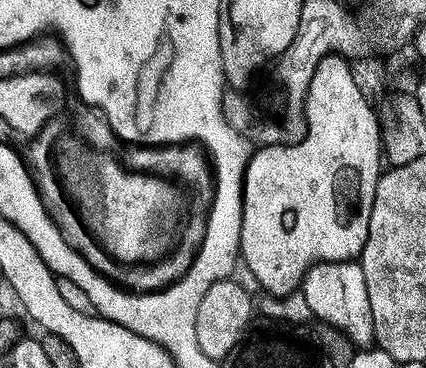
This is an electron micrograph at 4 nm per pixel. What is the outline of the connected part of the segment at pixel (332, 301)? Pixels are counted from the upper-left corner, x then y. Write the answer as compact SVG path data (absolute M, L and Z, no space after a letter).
M355 260L314 264L303 273L301 291L316 321L341 330L352 346L366 350L375 344L373 312L369 310L369 290L365 287L363 268Z

